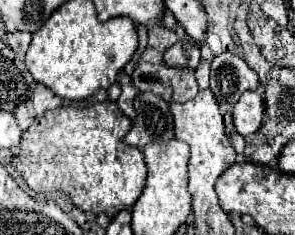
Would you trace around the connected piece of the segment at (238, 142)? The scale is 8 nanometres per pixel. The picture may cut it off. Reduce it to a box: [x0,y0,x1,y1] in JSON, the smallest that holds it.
[223,115,245,155]

